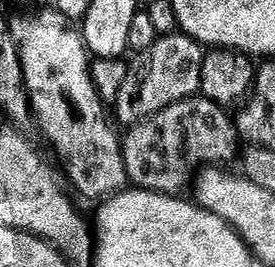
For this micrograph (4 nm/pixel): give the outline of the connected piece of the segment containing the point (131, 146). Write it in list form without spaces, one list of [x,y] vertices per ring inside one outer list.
[[[204,96],[189,97],[180,103],[172,103],[172,107],[164,107],[160,115],[152,115],[139,125],[129,126],[130,133],[121,138],[122,158],[126,168],[126,176],[131,186],[147,189],[153,193],[168,193],[171,195],[185,194],[185,189],[191,188],[196,174],[203,167],[226,167],[229,161],[239,160],[238,141],[240,134],[233,116],[229,117],[227,110],[221,105],[212,103]]]

